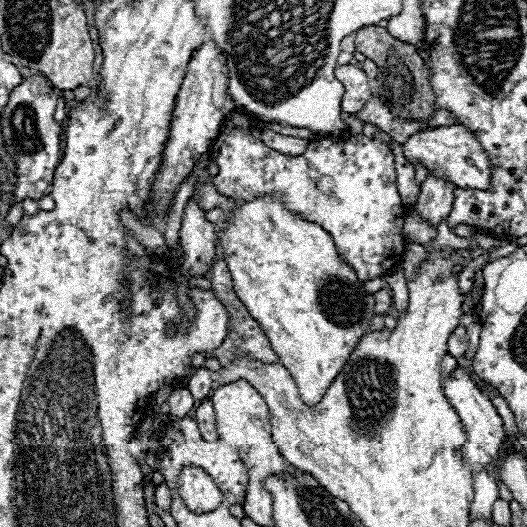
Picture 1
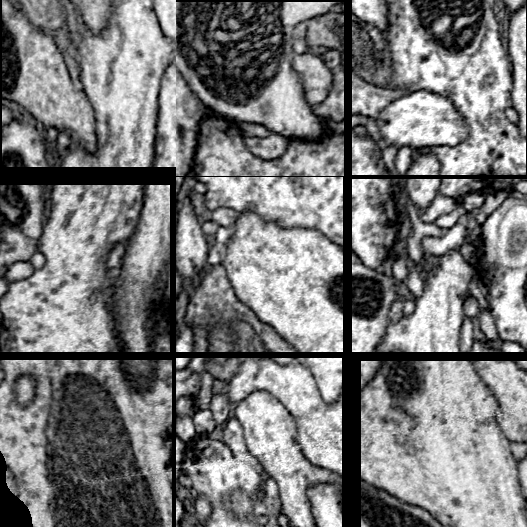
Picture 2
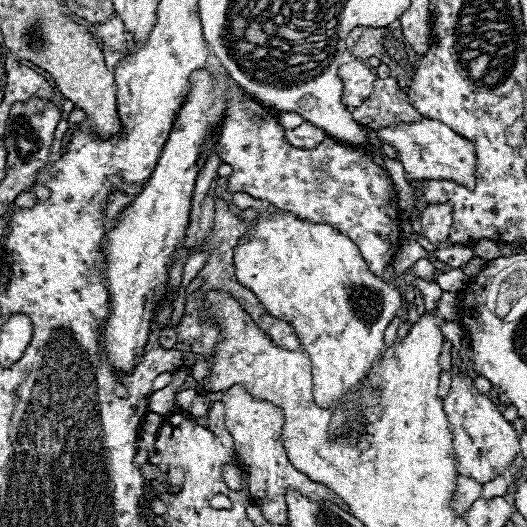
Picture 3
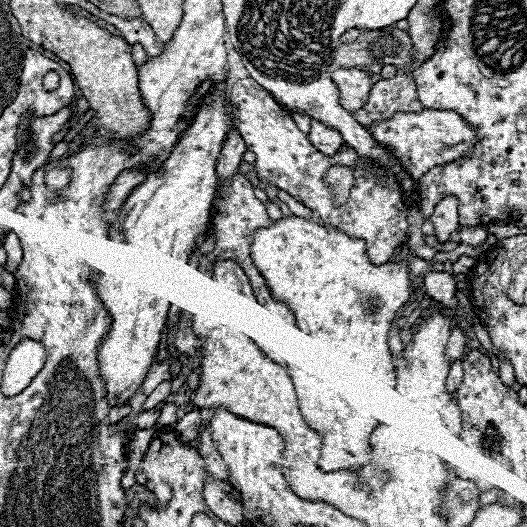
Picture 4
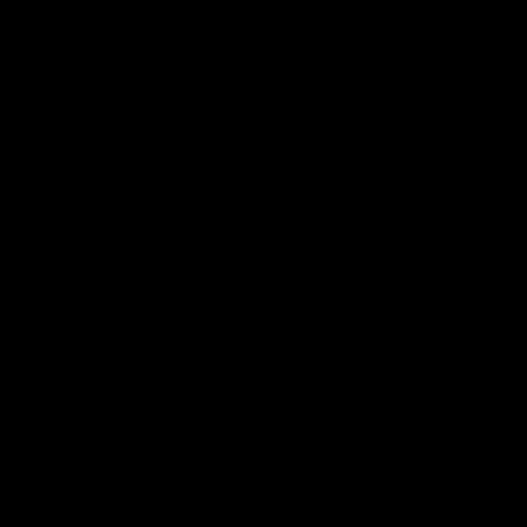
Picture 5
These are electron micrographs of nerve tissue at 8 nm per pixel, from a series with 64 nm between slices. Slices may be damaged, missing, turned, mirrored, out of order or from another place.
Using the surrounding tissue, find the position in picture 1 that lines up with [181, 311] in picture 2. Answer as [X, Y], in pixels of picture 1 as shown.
[179, 289]

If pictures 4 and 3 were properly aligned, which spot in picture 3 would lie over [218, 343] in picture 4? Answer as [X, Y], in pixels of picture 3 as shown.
[227, 336]

